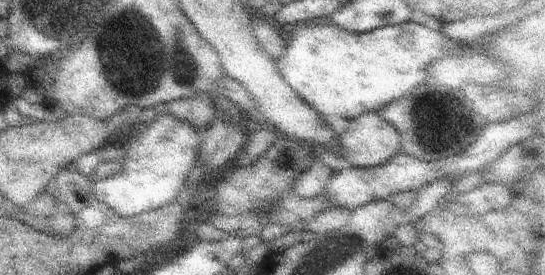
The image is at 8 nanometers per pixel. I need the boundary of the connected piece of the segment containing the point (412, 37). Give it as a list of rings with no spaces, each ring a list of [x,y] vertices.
[[[331,20],[327,22],[298,22],[293,27],[293,34],[287,40],[287,50],[275,60],[277,68],[285,82],[307,102],[311,104],[325,120],[335,126],[335,116],[347,120],[357,118],[366,112],[378,113],[387,104],[411,94],[425,80],[425,66],[431,60],[437,60],[445,54],[457,54],[457,42],[441,32],[433,32],[421,24],[407,21],[405,24],[387,25],[371,32],[345,32],[339,30]]]

